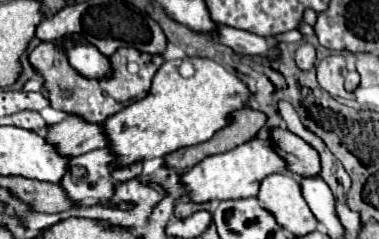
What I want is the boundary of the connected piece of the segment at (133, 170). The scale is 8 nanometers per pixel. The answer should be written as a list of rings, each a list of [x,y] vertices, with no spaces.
[[[135,163],[135,167],[121,167],[121,169],[115,169],[113,171],[113,177],[117,183],[123,183],[123,181],[129,181],[129,179],[135,179],[141,175],[141,163]]]

